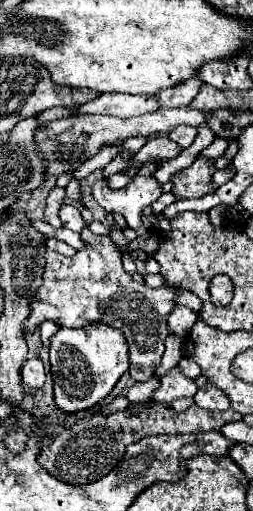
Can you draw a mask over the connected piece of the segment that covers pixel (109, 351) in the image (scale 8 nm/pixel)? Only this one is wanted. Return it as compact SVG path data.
M93 324L85 330L59 328L51 338L51 374L55 404L67 414L75 414L97 406L129 370L129 352L123 334L111 326Z

